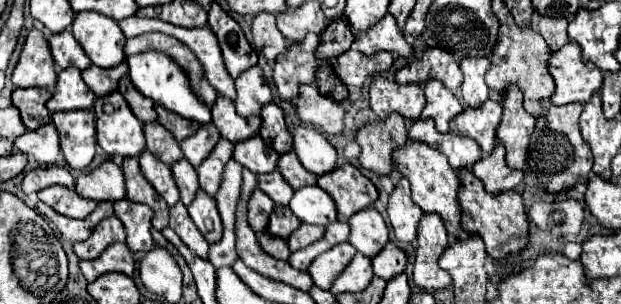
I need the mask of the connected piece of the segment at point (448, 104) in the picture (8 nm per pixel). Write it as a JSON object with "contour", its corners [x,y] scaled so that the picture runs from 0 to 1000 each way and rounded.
{"contour":[[[702,266],[686,273],[686,352],[676,391],[696,391],[702,405],[705,438],[721,438],[725,398],[744,365],[747,352],[741,345],[741,326],[728,299],[709,286],[709,273]]]}

